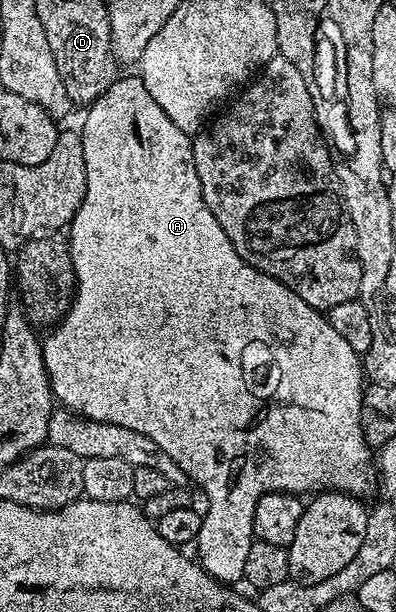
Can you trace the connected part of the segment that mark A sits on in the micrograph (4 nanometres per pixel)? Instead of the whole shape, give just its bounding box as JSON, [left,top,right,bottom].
[43,78,377,585]

